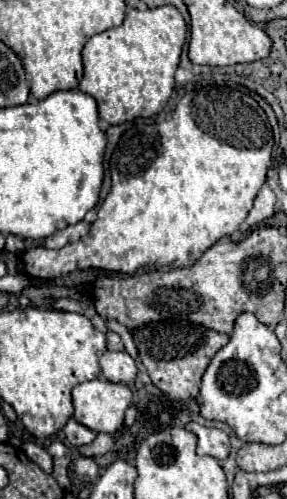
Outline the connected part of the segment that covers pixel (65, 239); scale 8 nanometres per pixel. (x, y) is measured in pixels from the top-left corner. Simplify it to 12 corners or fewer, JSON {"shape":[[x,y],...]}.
{"shape":[[86,221],[70,225],[44,239],[46,249],[64,245],[88,235]]}

